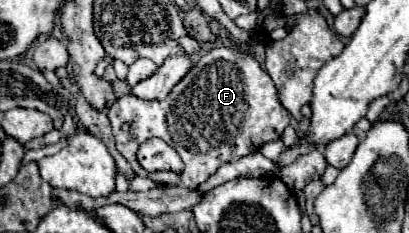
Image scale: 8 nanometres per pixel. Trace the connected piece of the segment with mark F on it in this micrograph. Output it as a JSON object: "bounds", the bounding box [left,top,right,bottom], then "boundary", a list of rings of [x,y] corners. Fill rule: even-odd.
{"bounds":[109,47,291,189],"boundary":[[[219,47],[205,53],[171,89],[167,99],[145,101],[135,95],[125,95],[109,107],[109,121],[113,125],[119,153],[131,163],[139,177],[149,177],[163,185],[183,185],[195,189],[205,183],[223,163],[239,161],[241,157],[259,151],[259,147],[267,141],[281,139],[291,115],[279,103],[271,77],[261,69],[255,57]],[[151,137],[163,139],[179,153],[181,161],[185,163],[181,175],[151,173],[139,165],[137,149]]]}

